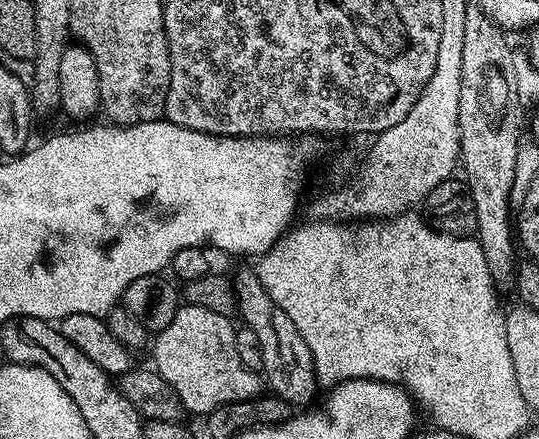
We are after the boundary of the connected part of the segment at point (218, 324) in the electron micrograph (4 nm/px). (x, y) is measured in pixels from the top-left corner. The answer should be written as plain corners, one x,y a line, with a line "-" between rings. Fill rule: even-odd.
183,305
173,321
154,336
154,370
177,393
186,412
203,417
215,408
256,398
262,392
260,372
246,367
237,353
236,330
236,324
231,324
226,315

